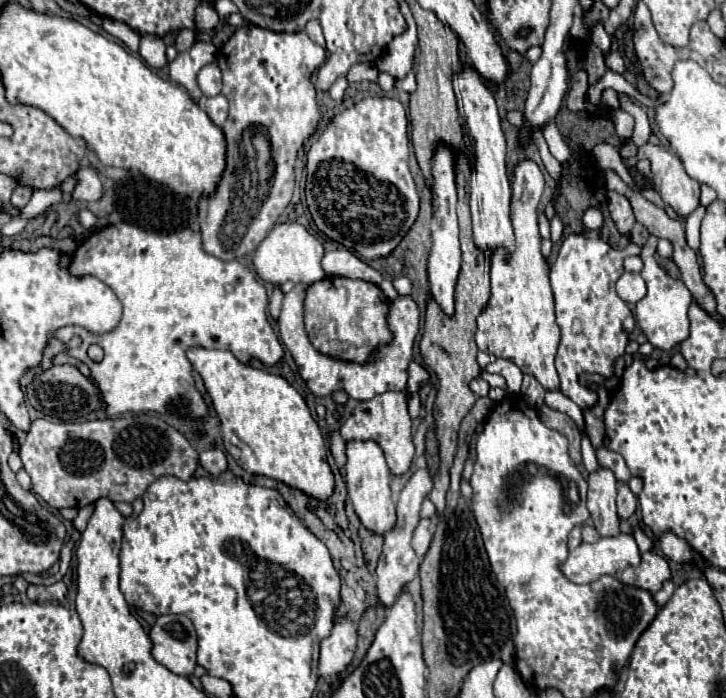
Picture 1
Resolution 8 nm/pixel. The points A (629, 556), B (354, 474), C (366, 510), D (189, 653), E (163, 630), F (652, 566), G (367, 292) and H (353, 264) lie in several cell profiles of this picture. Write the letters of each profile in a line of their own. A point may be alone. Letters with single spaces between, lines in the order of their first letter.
A
B C
D E
F
G
H

